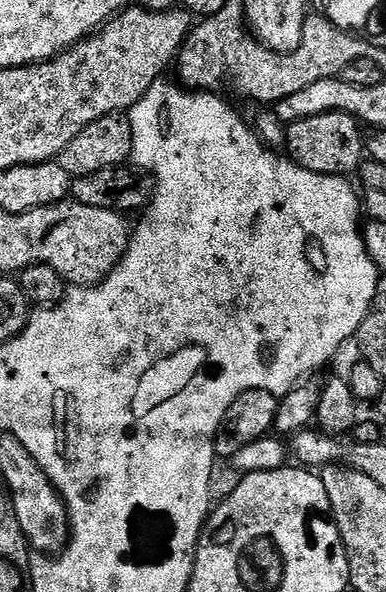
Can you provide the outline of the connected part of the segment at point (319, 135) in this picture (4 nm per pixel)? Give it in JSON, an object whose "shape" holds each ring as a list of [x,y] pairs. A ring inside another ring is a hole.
{"shape":[[[335,110],[291,123],[284,140],[290,143],[289,155],[302,168],[322,172],[325,176],[349,177],[364,163],[364,133],[361,130],[358,117]]]}

